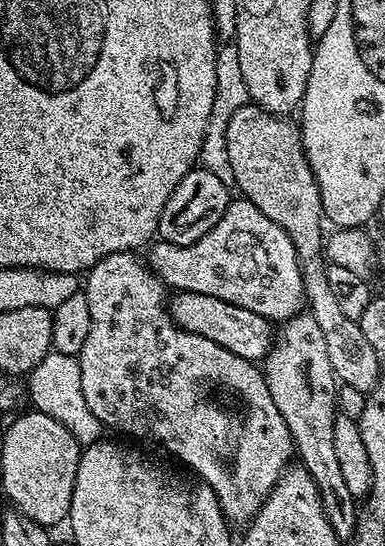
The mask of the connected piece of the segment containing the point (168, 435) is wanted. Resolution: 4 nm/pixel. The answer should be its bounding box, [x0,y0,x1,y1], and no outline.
[79,250,294,527]

